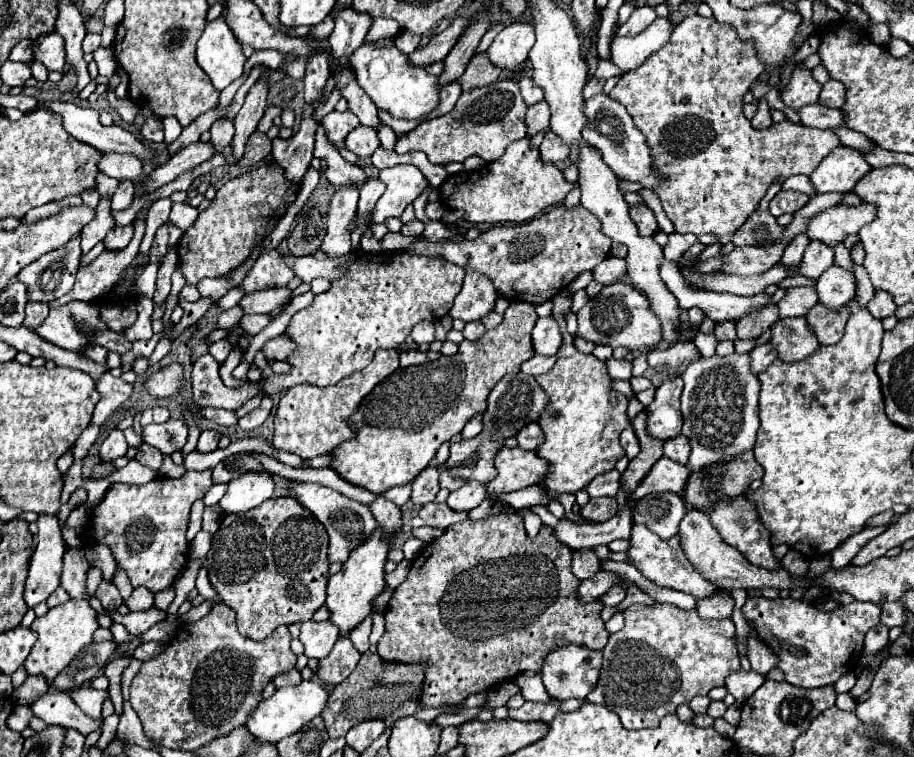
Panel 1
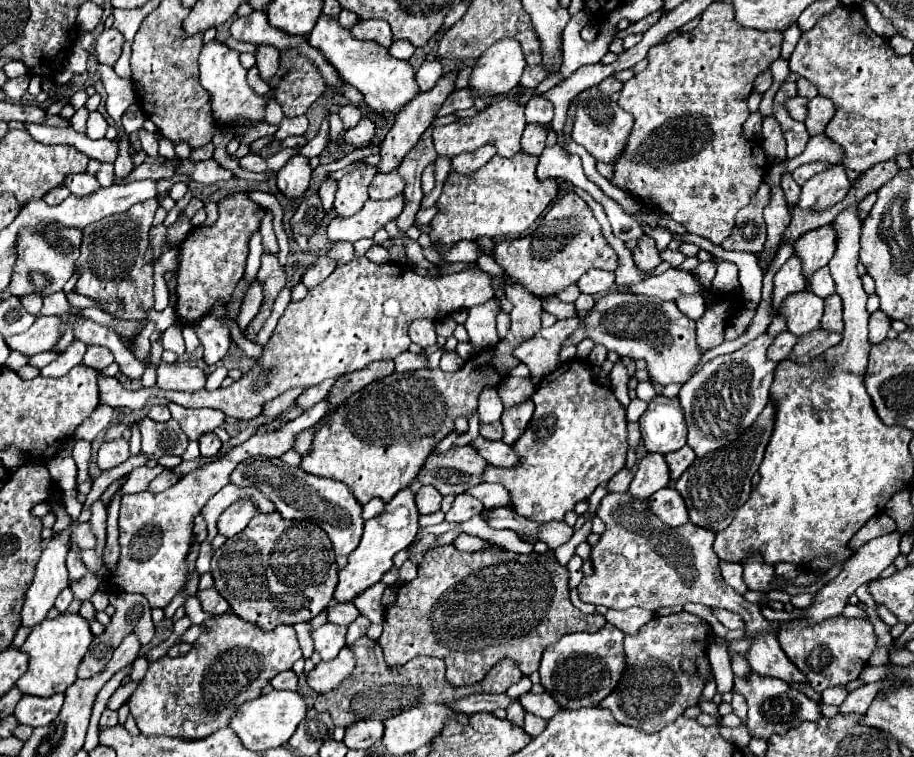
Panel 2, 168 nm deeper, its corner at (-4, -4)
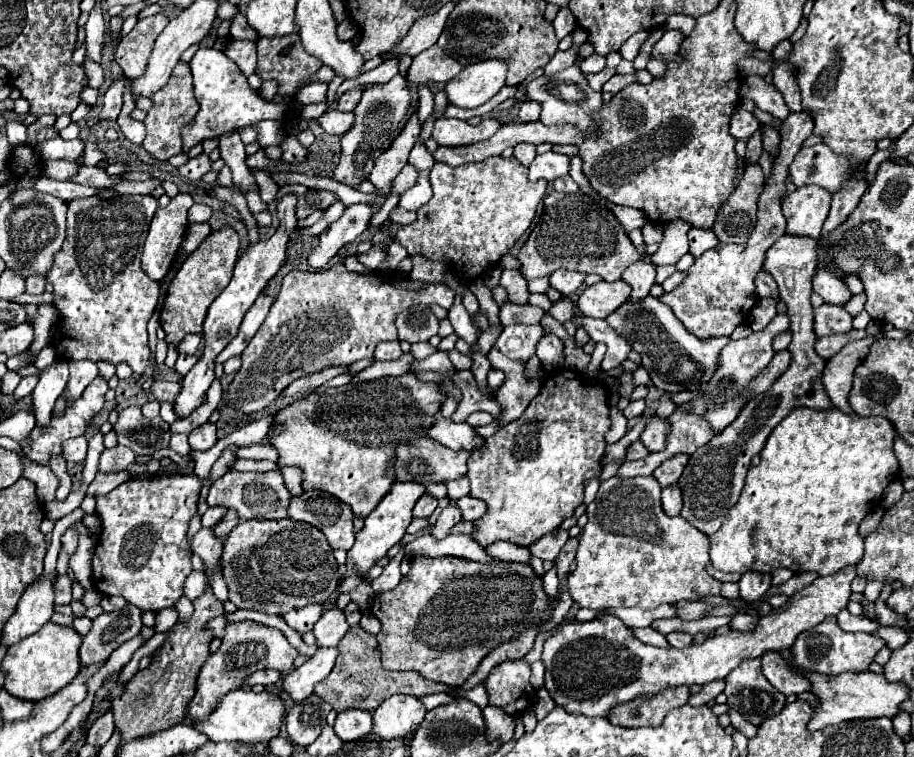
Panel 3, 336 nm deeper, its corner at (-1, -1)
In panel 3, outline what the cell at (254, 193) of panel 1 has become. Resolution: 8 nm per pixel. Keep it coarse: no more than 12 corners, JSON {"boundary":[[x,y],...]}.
{"boundary":[[225,226],[185,258],[169,284],[161,328],[179,346],[203,334],[211,302],[239,258]]}

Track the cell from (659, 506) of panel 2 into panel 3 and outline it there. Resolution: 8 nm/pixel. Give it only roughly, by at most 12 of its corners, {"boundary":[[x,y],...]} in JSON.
{"boundary":[[677,486],[663,488],[661,502],[667,516],[679,516],[683,506]]}

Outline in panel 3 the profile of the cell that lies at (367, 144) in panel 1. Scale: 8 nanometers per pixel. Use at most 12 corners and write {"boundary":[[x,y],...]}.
{"boundary":[[329,108],[317,118],[327,134],[341,136],[353,124],[353,112]]}

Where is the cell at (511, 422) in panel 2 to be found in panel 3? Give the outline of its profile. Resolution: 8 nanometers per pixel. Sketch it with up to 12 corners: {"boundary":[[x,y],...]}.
{"boundary":[[487,354],[505,374],[495,398],[503,406],[497,422],[477,428],[481,438],[517,420],[539,394],[543,376],[529,378],[525,362]]}

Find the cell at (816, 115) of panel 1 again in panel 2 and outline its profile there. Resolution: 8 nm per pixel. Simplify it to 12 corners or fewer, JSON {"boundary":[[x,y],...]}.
{"boundary":[[794,97],[786,103],[794,121],[808,117],[808,99]]}

